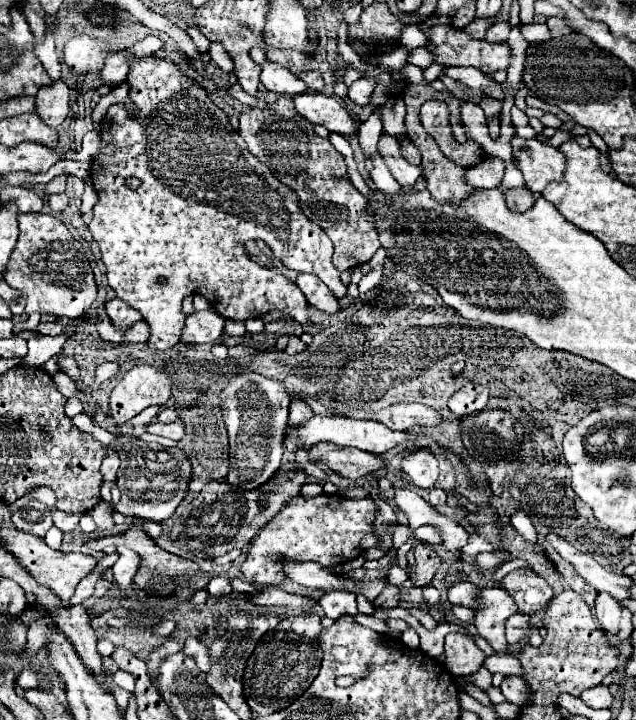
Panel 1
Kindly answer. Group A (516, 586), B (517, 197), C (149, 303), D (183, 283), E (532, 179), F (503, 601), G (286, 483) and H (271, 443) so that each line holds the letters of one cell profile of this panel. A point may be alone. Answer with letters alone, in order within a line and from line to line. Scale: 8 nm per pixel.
A
B
C D
E
F
G
H

